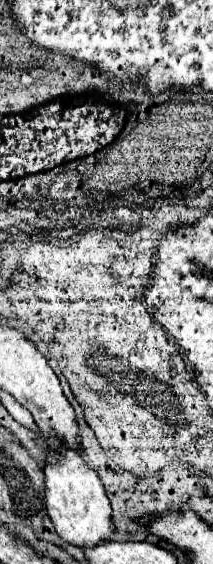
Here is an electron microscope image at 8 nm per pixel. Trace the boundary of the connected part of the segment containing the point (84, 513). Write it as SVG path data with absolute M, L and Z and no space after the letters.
M61 448L59 452L49 452L43 462L45 474L45 502L49 518L55 524L57 534L67 540L69 544L85 544L87 548L105 542L113 532L111 520L111 504L105 494L105 486L97 472L83 460L83 456L75 450Z

